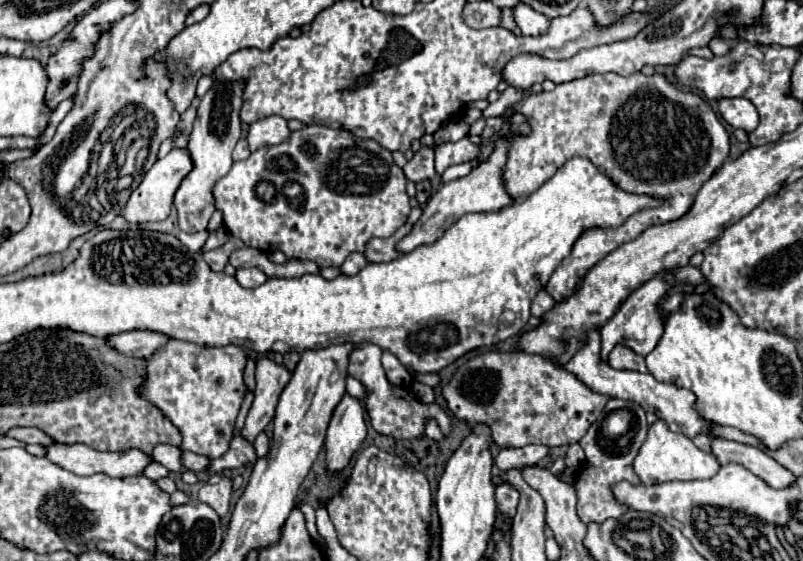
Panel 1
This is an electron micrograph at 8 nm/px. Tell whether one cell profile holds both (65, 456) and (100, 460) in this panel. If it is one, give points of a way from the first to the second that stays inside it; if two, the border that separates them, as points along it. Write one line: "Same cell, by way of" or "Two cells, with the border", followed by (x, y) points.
Same cell, by way of (82, 456)

